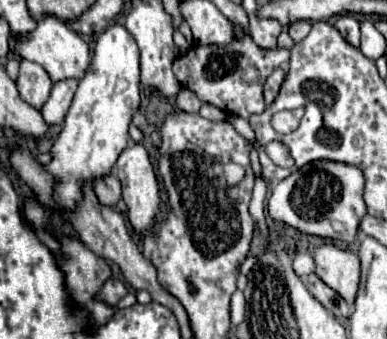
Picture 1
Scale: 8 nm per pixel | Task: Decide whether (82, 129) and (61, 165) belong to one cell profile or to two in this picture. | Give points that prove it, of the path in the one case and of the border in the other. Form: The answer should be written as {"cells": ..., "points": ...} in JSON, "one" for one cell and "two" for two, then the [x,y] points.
{"cells":"one","points":[[70,165]]}

